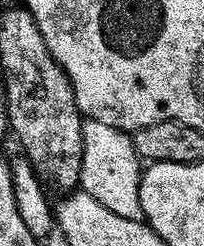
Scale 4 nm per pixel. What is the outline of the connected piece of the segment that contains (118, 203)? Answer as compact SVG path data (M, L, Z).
M94 118L84 119L83 128L83 167L80 169L80 189L86 190L103 208L111 208L127 220L142 217L139 190L143 166L134 148L132 137L113 125L103 124Z

